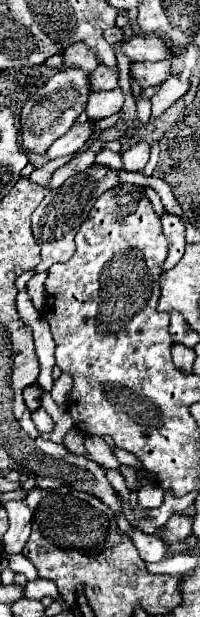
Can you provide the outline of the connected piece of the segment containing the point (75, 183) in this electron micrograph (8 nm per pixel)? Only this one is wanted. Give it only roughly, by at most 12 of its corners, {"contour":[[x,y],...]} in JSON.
{"contour":[[92,166],[46,192],[32,214],[42,248],[34,272],[76,250],[74,236],[94,202],[118,186]]}

